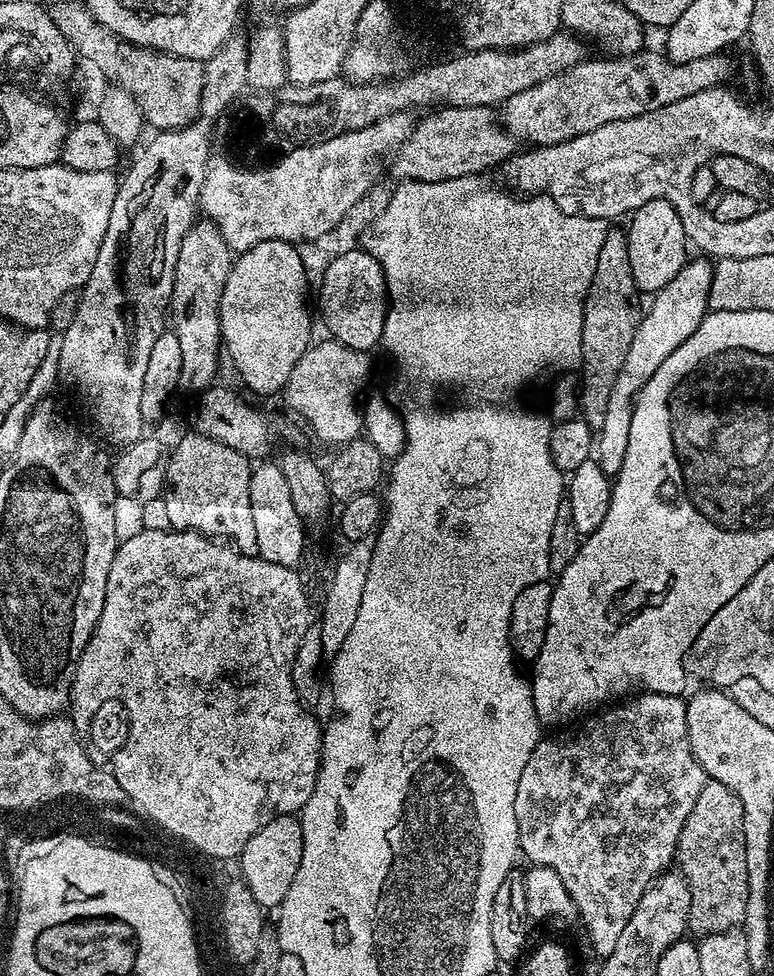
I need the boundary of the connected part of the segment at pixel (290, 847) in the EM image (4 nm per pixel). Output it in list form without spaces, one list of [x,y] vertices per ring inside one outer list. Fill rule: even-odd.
[[[295,815],[274,818],[258,834],[254,834],[246,842],[246,846],[238,857],[240,863],[239,879],[250,886],[250,894],[260,907],[265,910],[279,909],[286,898],[290,885],[294,882],[294,874],[298,874],[298,862],[302,862],[302,826]]]

